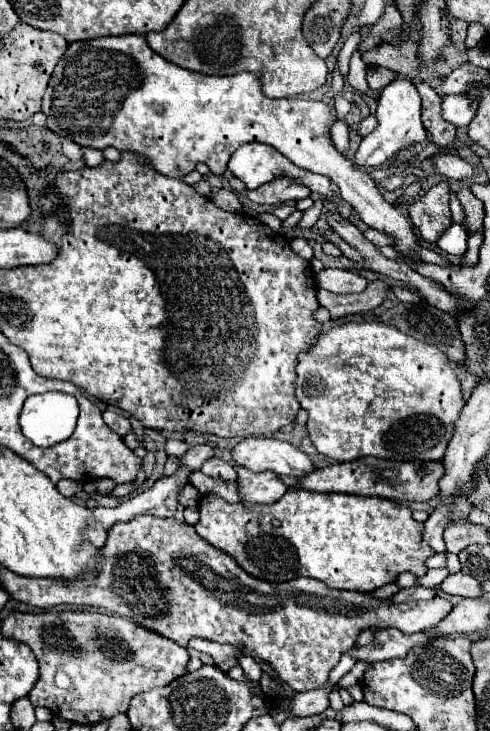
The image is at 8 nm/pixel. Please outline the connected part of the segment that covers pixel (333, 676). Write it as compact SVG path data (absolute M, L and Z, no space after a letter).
M349 649L342 652L338 665L332 669L328 681L337 684L340 678L348 673L355 665L356 660L349 655Z

